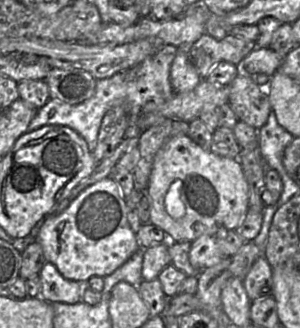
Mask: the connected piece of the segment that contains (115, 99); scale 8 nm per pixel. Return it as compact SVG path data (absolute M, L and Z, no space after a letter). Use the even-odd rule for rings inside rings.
M165 44L156 54L146 58L137 66L118 72L105 79L96 79L94 95L82 103L68 104L58 99L49 98L46 104L37 110L27 131L32 131L47 124L69 126L84 138L89 150L93 152L97 147L97 137L105 113L110 108L121 105L126 109L129 121L124 138L137 139L142 132L137 125L137 120L143 107L148 102L163 104L174 94L170 83L170 68L181 48L187 49L187 47Z

